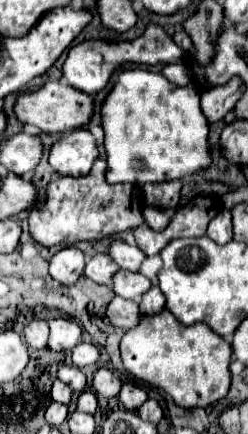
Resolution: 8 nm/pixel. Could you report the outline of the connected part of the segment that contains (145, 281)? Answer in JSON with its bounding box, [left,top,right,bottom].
[113,271,151,303]

